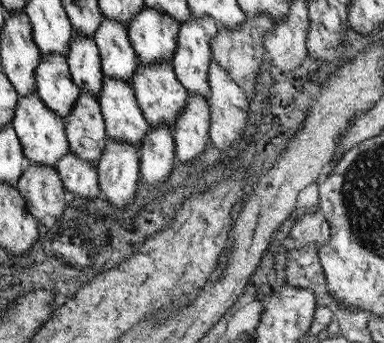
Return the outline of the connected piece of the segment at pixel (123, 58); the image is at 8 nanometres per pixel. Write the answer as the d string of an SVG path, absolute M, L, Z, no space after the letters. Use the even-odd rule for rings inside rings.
M102 16L102 24L92 40L100 50L104 76L128 82L128 86L132 86L134 72L138 70L138 54L132 48L128 30L120 22Z

